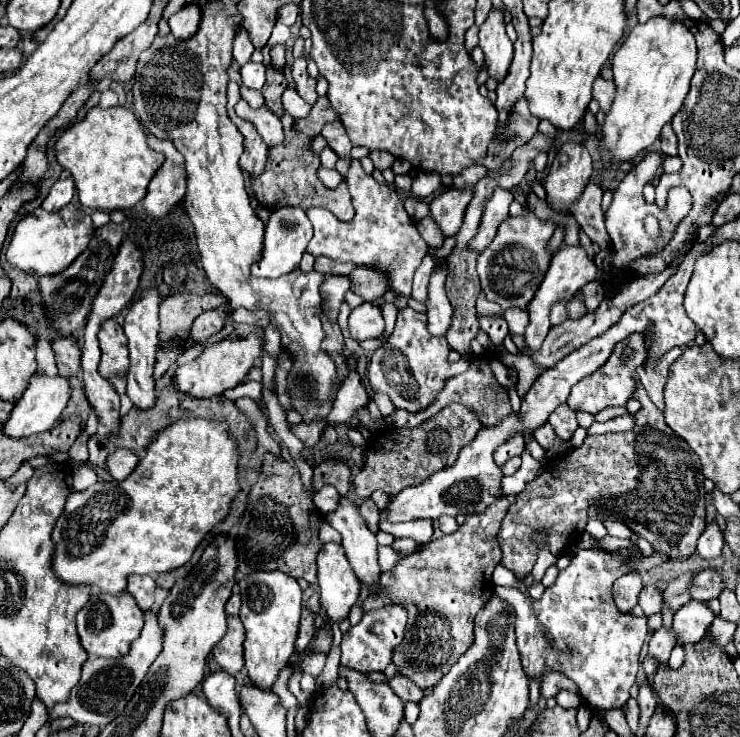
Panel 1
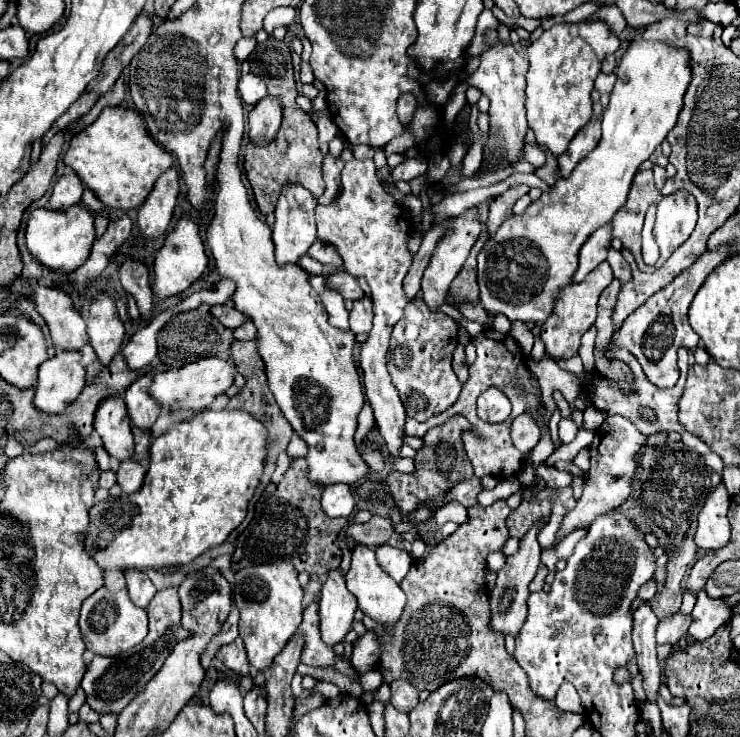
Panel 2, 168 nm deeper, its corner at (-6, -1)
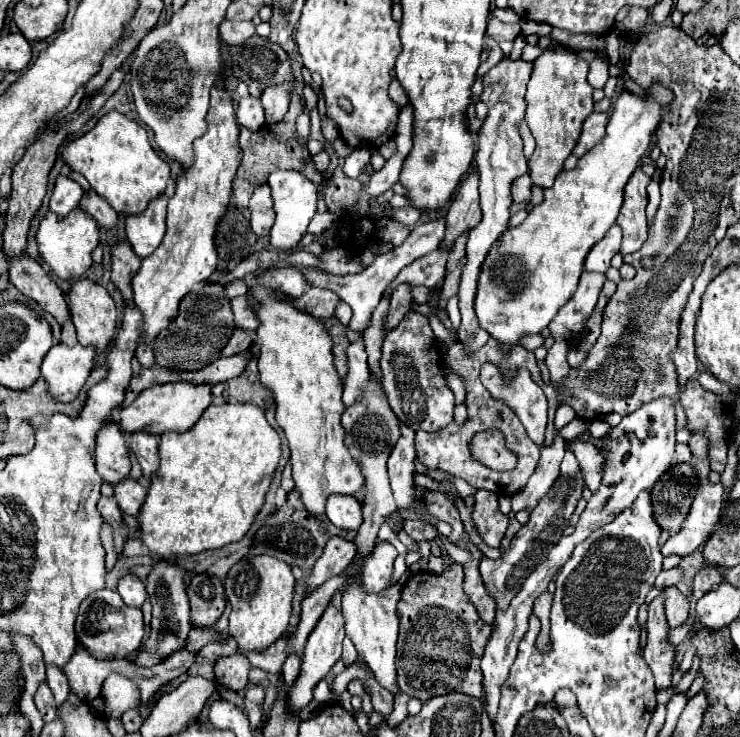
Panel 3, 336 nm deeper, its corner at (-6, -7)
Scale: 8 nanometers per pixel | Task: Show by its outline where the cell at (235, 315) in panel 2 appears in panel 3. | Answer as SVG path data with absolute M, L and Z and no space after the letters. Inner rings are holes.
M248 294L232 300L232 312L234 312L234 320L236 320L238 328L252 330L252 332L258 328L254 308L252 308L252 304L248 304Z

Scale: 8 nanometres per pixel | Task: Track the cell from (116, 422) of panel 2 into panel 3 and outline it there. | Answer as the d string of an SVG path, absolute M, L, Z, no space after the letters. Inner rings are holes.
M108 424L98 432L94 460L96 460L96 472L110 486L128 476L130 458L128 448L124 446L124 434L118 424Z

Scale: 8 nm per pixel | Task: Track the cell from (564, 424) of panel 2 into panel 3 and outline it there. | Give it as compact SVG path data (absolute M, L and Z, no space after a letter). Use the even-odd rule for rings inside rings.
M572 442L570 448L572 448L574 456L578 458L578 464L580 464L582 472L584 472L588 490L596 492L596 488L600 488L600 476L602 476L602 468L604 468L604 456L590 442L576 442L576 444Z

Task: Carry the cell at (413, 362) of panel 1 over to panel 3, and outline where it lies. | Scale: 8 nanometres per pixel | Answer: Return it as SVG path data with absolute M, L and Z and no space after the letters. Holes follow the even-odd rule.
M408 312L404 320L388 332L382 344L382 386L388 396L388 404L402 424L412 430L438 432L454 418L454 394L442 378L442 354L438 354L438 340L428 324L428 318L416 312Z

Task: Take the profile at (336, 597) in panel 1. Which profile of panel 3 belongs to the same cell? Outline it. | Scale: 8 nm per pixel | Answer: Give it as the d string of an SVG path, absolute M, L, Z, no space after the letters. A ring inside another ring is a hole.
M330 604L328 610L318 620L316 628L310 632L310 636L306 640L306 646L304 646L302 662L300 662L300 676L288 688L288 700L290 700L288 706L290 706L292 714L298 714L304 706L308 706L308 702L312 700L312 686L316 686L330 672L334 662L340 658L340 654L342 654L342 640L344 640L344 618L342 618L342 612L336 610Z

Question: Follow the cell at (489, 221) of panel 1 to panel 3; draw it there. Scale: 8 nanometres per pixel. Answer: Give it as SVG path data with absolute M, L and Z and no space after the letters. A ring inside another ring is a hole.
M524 174L524 176L518 176L514 182L512 182L512 198L514 198L514 204L526 204L530 200L530 176Z

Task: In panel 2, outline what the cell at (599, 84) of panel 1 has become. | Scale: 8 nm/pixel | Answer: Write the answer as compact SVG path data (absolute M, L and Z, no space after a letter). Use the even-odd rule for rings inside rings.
M598 74L598 78L596 78L596 84L594 84L594 88L598 90L598 92L602 92L602 94L610 94L612 92L612 86L614 86L614 80L616 80L616 74Z

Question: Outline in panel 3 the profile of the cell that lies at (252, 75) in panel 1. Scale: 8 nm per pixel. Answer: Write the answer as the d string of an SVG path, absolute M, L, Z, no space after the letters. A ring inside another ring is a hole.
M246 96L246 98L240 98L238 102L238 110L236 110L236 118L238 118L238 124L256 132L264 126L264 108L260 104L258 98L254 96Z

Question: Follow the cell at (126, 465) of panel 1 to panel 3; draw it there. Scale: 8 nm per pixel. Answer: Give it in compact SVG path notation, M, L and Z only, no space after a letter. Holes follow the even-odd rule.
M126 478L122 480L120 484L116 484L114 488L114 498L120 506L120 510L124 514L130 514L130 516L136 516L142 508L142 502L146 498L146 490L132 478Z

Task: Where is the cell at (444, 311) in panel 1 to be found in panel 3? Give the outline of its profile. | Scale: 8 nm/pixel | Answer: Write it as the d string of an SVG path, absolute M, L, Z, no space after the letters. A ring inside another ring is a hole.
M470 172L464 182L460 184L454 202L448 208L448 228L446 228L446 240L442 242L442 246L446 246L448 250L452 250L454 240L466 232L472 230L478 222L480 222L480 194L478 194L478 180L476 180L476 172Z

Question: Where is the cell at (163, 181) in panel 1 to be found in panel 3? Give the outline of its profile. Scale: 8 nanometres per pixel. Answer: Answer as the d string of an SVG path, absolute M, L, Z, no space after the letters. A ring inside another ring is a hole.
M160 196L150 206L138 214L138 216L128 216L126 218L126 238L132 244L132 250L136 256L146 258L150 256L156 246L162 242L164 232L166 232L166 204L168 196Z

